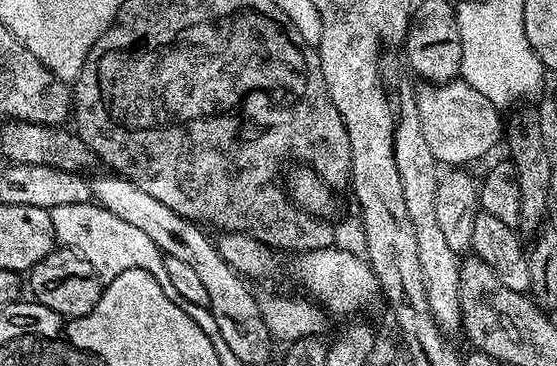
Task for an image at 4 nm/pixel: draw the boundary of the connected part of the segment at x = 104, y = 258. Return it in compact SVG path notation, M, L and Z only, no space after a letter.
M93 200L83 204L63 204L48 211L57 242L64 249L72 250L80 258L87 260L87 264L95 268L102 280L114 278L123 272L131 272L131 268L143 268L143 272L151 272L151 276L159 280L159 288L163 288L167 296L177 298L175 287L167 276L165 255L140 228L127 224L127 220L119 220L115 212L107 212L107 208L98 206Z

